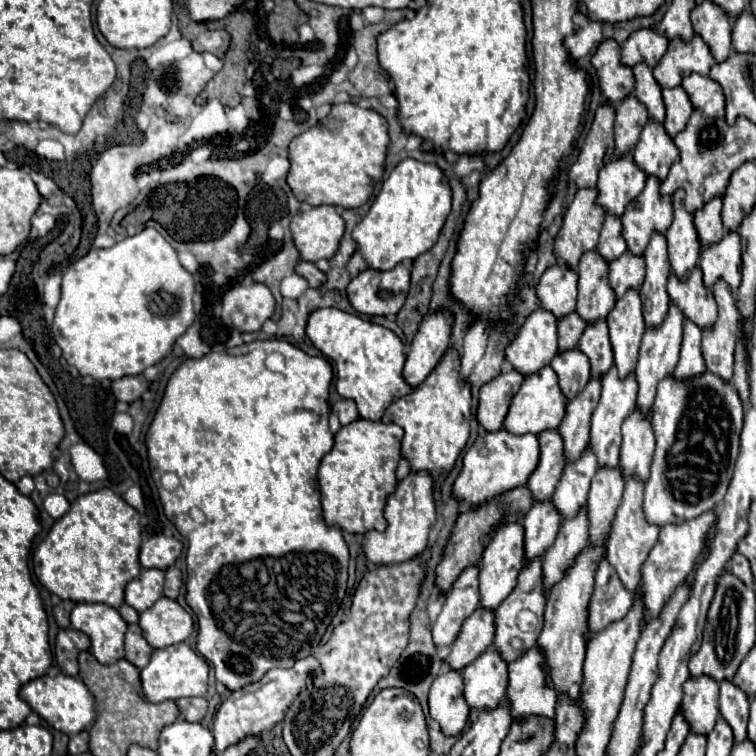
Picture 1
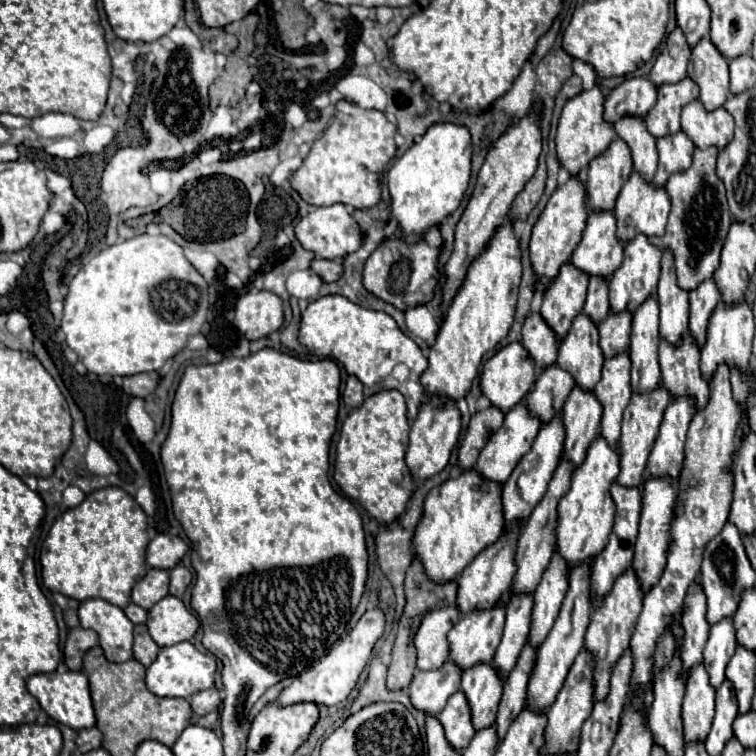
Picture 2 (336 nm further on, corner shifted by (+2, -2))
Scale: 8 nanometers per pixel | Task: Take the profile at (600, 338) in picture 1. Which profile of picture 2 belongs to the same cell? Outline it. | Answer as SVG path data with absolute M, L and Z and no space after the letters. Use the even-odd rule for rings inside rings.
M574 388L562 410L564 424L564 450L562 458L570 458L574 468L578 468L584 458L590 442L598 436L602 406L592 392Z

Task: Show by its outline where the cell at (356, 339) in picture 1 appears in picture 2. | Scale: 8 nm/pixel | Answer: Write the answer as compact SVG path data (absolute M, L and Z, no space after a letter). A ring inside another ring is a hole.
M328 294L310 302L308 308L302 312L298 340L312 354L322 358L332 358L340 362L348 374L358 376L358 380L364 384L366 396L372 396L382 390L392 390L392 388L402 392L408 406L408 418L410 420L416 418L418 406L426 398L426 390L420 384L420 374L428 368L428 360L424 358L420 346L412 338L408 338L398 328L396 320L386 312L362 308L350 302L348 298L342 298L340 294ZM400 362L410 368L410 378L404 384L392 378L392 368Z

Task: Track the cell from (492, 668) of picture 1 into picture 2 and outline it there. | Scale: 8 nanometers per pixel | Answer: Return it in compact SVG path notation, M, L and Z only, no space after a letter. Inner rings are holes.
M460 690L452 694L448 698L446 708L436 718L442 724L450 746L454 746L454 750L458 752L464 750L474 736L474 726L470 722L470 708L468 708L466 696Z

